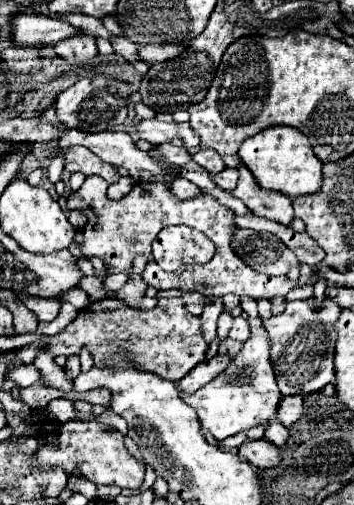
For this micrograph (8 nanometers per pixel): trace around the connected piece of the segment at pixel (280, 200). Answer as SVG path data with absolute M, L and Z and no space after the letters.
M239 165L239 185L235 187L233 195L241 199L255 215L273 219L281 225L289 225L295 217L293 201L287 195L261 189L245 165Z

